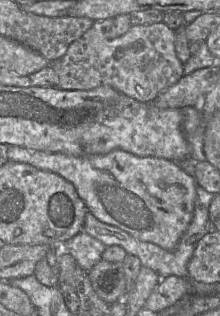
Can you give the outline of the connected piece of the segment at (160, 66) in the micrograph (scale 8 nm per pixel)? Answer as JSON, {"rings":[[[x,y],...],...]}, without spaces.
{"rings":[[[113,18],[94,21],[88,31],[71,43],[64,56],[51,62],[51,66],[59,78],[58,88],[90,90],[108,85],[137,101],[150,103],[161,92],[176,84],[184,76],[184,64],[175,52],[175,30],[169,28],[164,22],[132,25],[124,35],[115,39],[107,39],[104,33],[112,24]]]}

